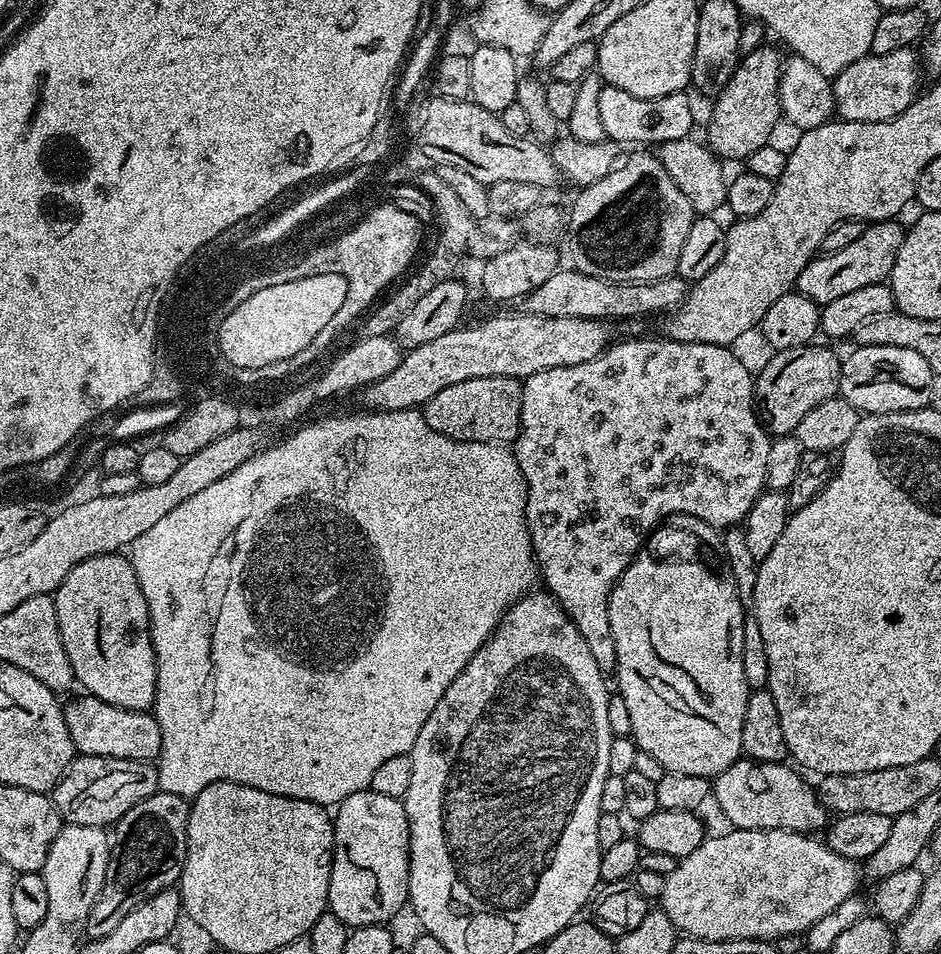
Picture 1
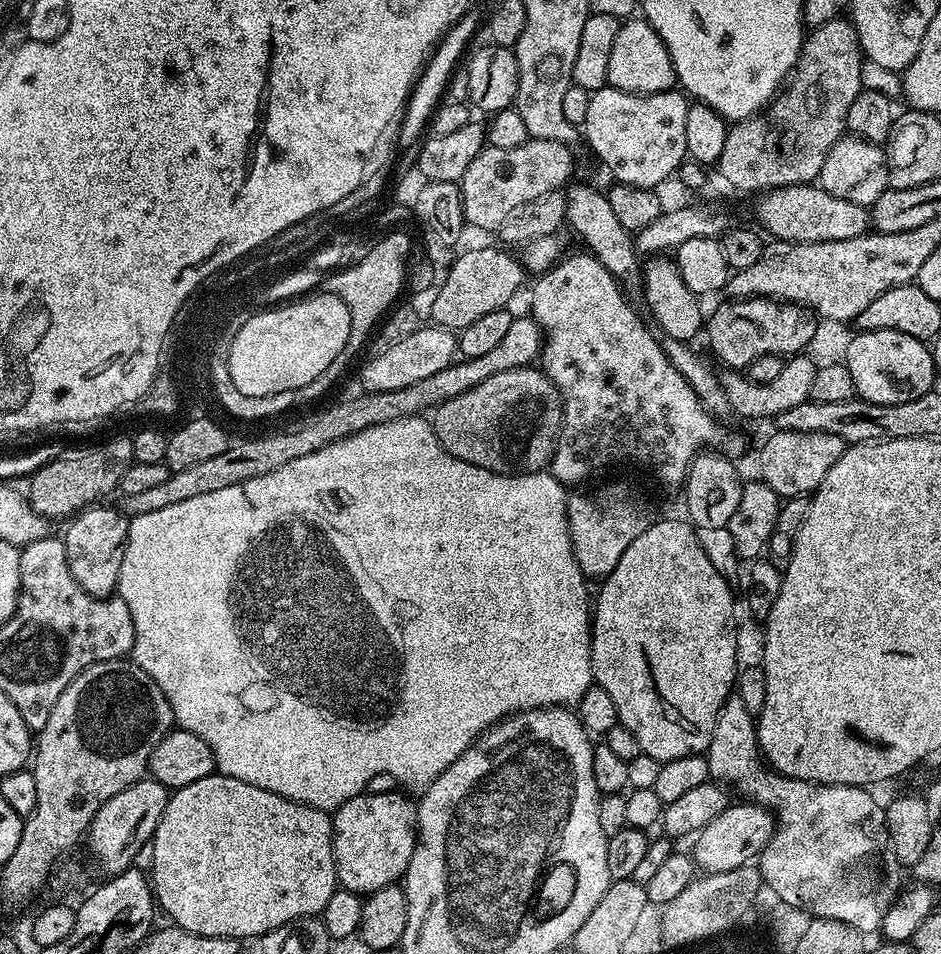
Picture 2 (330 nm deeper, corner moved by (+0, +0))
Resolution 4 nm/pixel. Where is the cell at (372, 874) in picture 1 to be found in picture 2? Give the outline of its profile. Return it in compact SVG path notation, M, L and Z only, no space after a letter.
M365 791L363 794L350 798L341 808L335 809L332 816L332 857L336 859L336 879L339 887L350 890L351 892L359 892L367 894L382 890L382 886L390 886L397 882L403 881L404 873L407 872L410 866L410 858L416 849L416 809L417 805L412 804L403 796L403 791L387 792L386 794L374 794L373 792Z

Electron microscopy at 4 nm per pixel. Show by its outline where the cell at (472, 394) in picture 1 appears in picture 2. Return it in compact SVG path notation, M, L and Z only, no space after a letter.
M539 367L511 368L502 370L502 374L490 374L486 382L478 382L466 394L442 402L431 413L430 423L438 442L454 458L462 458L462 462L505 474L542 472L551 465L560 427L564 425L564 399L552 379Z

